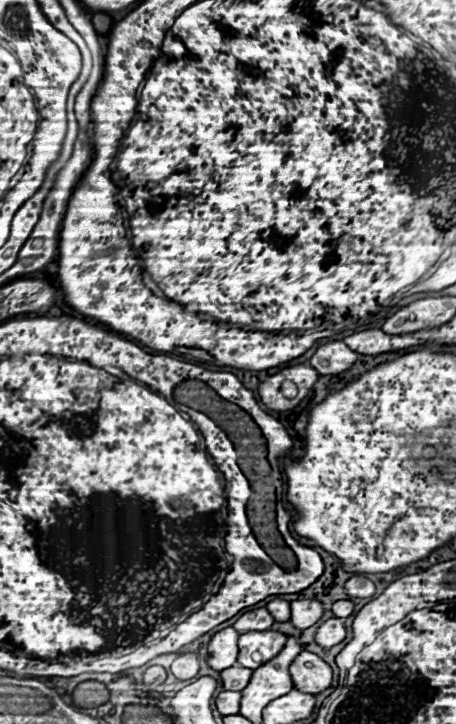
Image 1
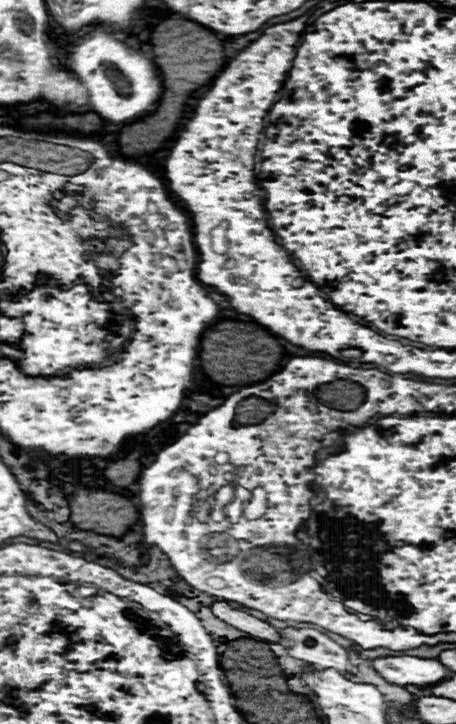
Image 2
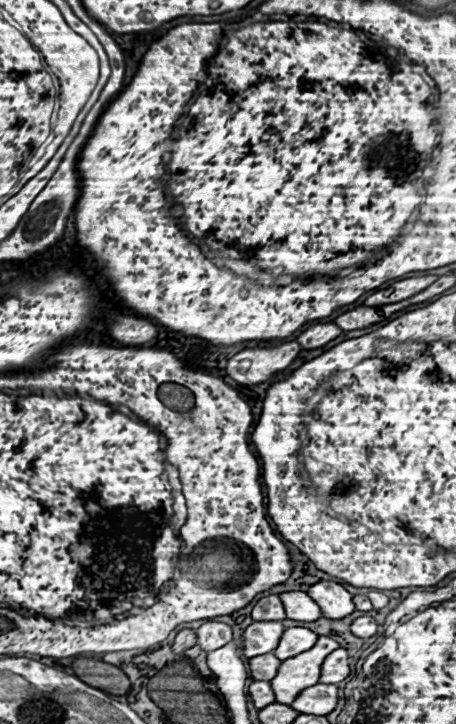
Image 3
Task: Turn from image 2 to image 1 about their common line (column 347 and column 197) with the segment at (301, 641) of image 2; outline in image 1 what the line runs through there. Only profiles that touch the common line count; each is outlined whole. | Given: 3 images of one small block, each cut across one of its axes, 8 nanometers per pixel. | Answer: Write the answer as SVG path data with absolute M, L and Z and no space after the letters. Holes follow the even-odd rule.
M186 652L172 662L172 674L178 680L190 680L198 676L198 652Z

